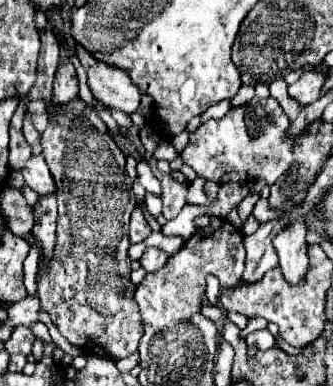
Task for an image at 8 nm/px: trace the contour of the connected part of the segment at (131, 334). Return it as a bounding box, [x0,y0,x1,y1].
[28,20,142,358]

